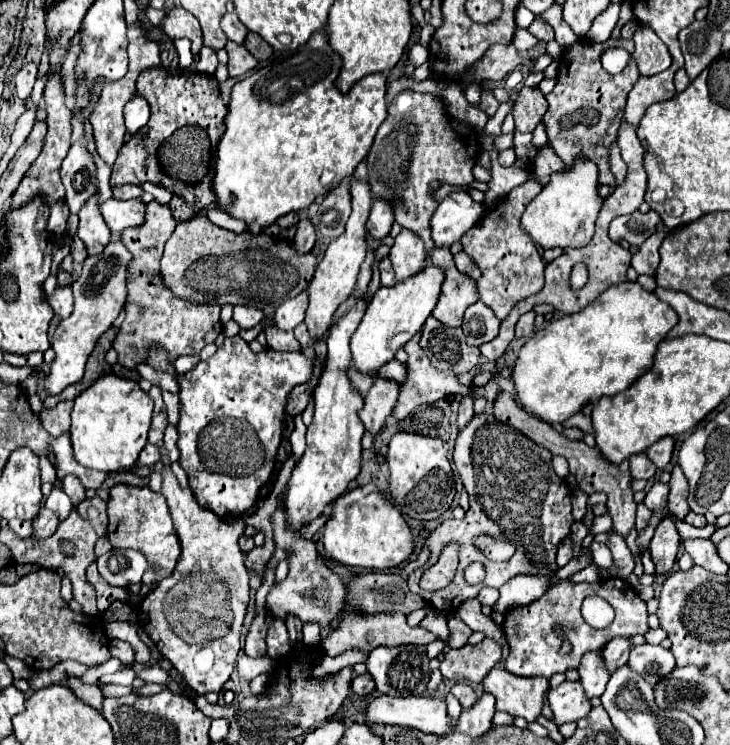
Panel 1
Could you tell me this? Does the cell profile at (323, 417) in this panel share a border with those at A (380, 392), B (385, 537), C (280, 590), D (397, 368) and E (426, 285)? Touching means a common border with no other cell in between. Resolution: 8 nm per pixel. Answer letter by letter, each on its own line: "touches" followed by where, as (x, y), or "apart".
A: touches (359, 417)
B: touches (336, 497)
C: touches (285, 521)
D: apart
E: touches (353, 333)

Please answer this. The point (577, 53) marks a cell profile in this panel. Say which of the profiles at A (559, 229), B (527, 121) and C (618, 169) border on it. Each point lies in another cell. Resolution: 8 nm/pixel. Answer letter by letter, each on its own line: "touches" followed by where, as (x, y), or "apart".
A: touches (592, 161)
B: touches (547, 107)
C: touches (610, 166)

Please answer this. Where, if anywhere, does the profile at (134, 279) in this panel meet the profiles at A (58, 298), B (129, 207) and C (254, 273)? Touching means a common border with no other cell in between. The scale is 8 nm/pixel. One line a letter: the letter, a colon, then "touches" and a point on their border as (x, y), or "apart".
A: apart
B: touches (135, 225)
C: touches (168, 288)

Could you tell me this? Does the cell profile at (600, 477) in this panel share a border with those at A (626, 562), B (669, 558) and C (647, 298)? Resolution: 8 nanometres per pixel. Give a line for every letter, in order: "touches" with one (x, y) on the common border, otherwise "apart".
A: touches (618, 534)
B: apart
C: touches (538, 418)

